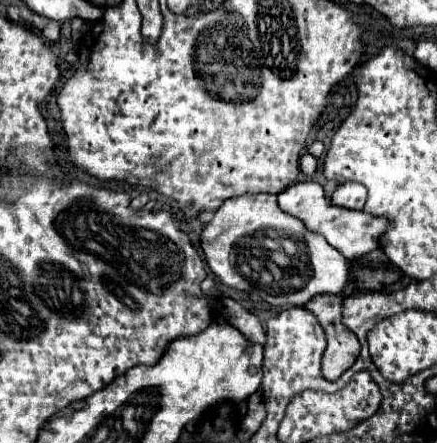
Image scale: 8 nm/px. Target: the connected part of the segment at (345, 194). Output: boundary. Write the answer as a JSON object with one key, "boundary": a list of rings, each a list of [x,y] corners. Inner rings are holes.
{"boundary":[[[343,183],[331,195],[331,203],[345,209],[363,209],[367,199],[367,191],[361,183]]]}

